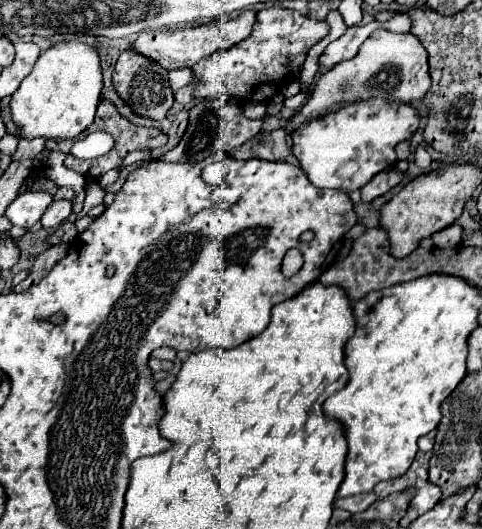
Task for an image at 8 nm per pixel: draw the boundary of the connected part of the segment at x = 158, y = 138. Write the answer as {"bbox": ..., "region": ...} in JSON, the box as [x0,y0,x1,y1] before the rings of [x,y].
{"bbox":[49,100,167,180],"region":[[[101,100],[99,108],[97,108],[95,122],[93,122],[83,134],[79,134],[79,138],[85,138],[87,134],[97,132],[97,130],[109,132],[109,134],[115,138],[115,146],[113,146],[113,150],[111,150],[109,154],[101,156],[101,158],[87,160],[87,162],[79,162],[77,158],[73,158],[73,156],[69,154],[69,150],[71,150],[71,146],[73,146],[75,140],[63,140],[63,142],[49,140],[49,150],[59,150],[59,152],[63,152],[63,154],[67,156],[67,158],[65,158],[65,166],[67,166],[67,168],[71,168],[71,170],[75,170],[75,172],[79,172],[79,174],[83,174],[83,176],[89,174],[89,180],[99,180],[107,170],[117,168],[117,166],[125,160],[125,156],[127,156],[129,152],[133,152],[133,150],[153,150],[153,148],[161,148],[161,146],[167,144],[167,136],[165,136],[161,130],[157,130],[157,128],[139,128],[139,126],[127,122],[127,120],[117,112],[117,108],[115,108],[111,102],[107,102],[107,100]]]}

